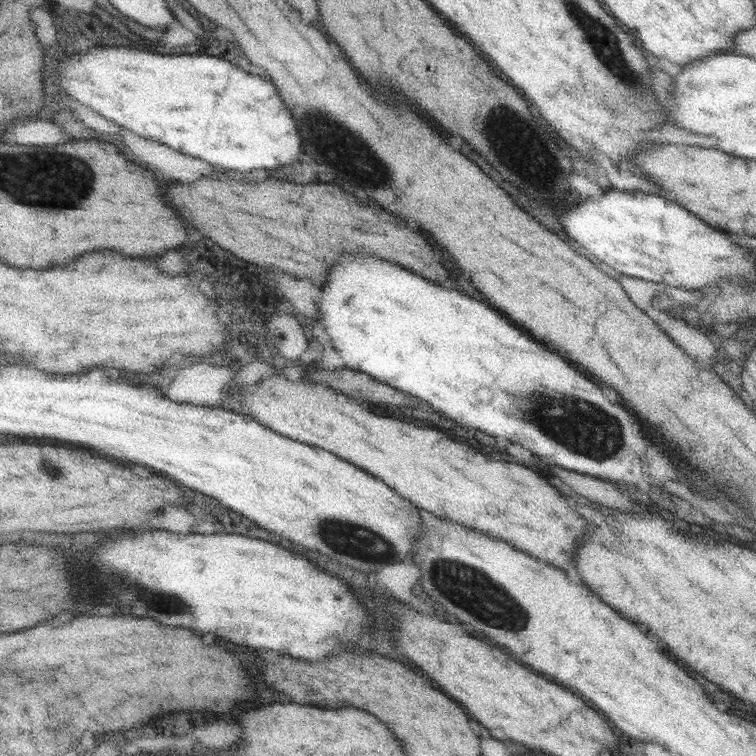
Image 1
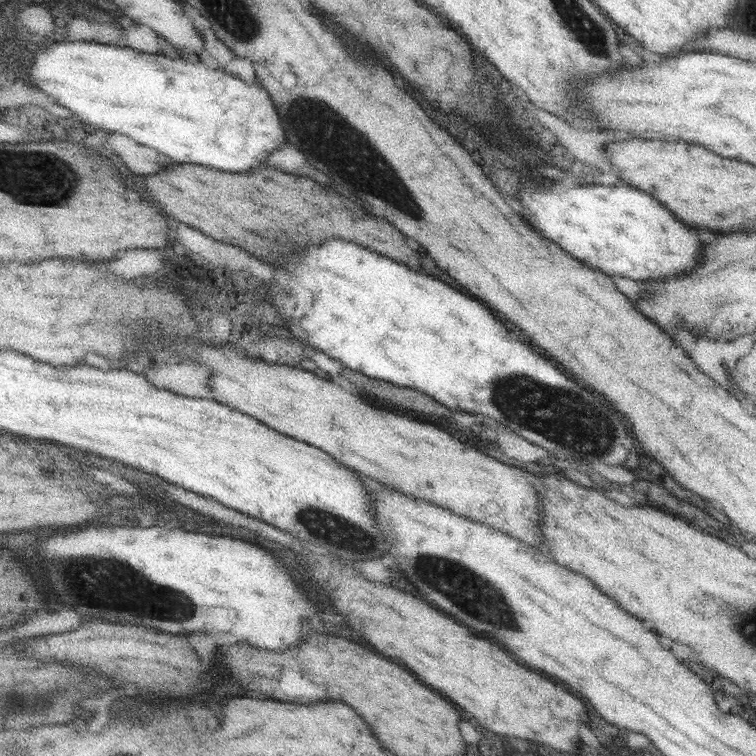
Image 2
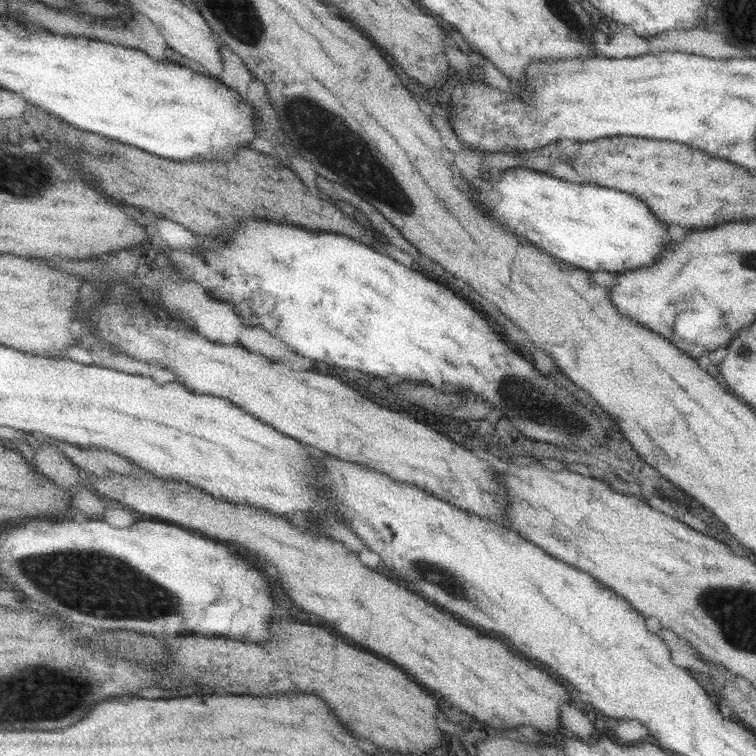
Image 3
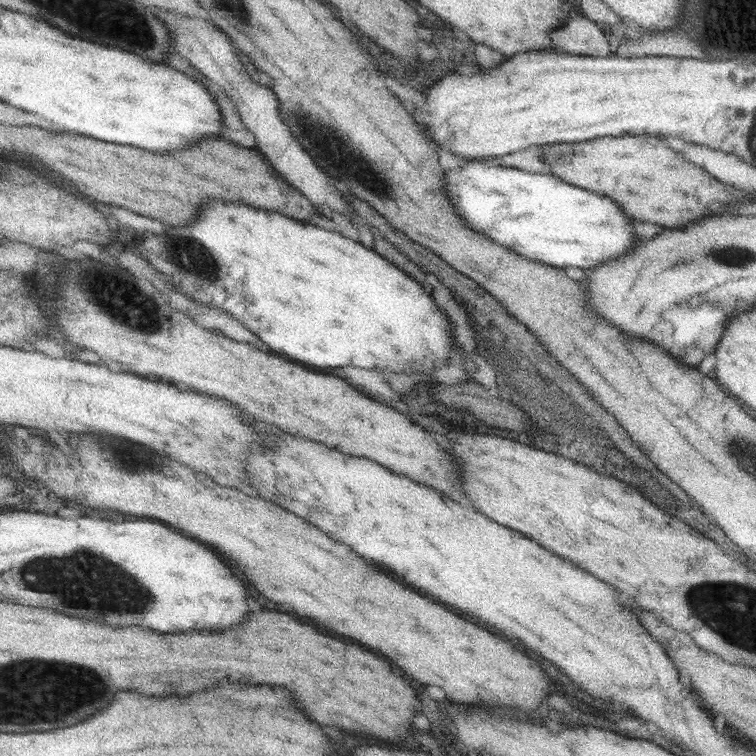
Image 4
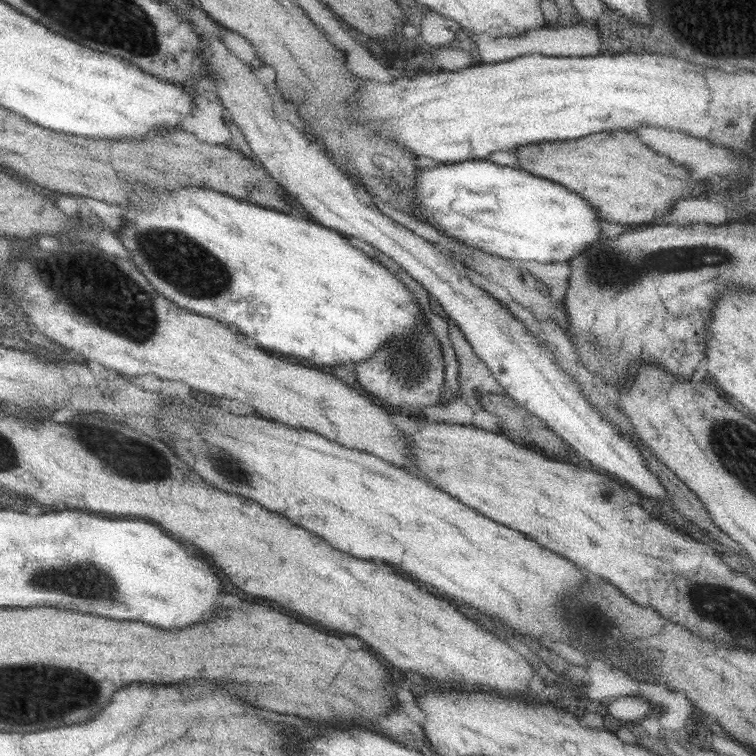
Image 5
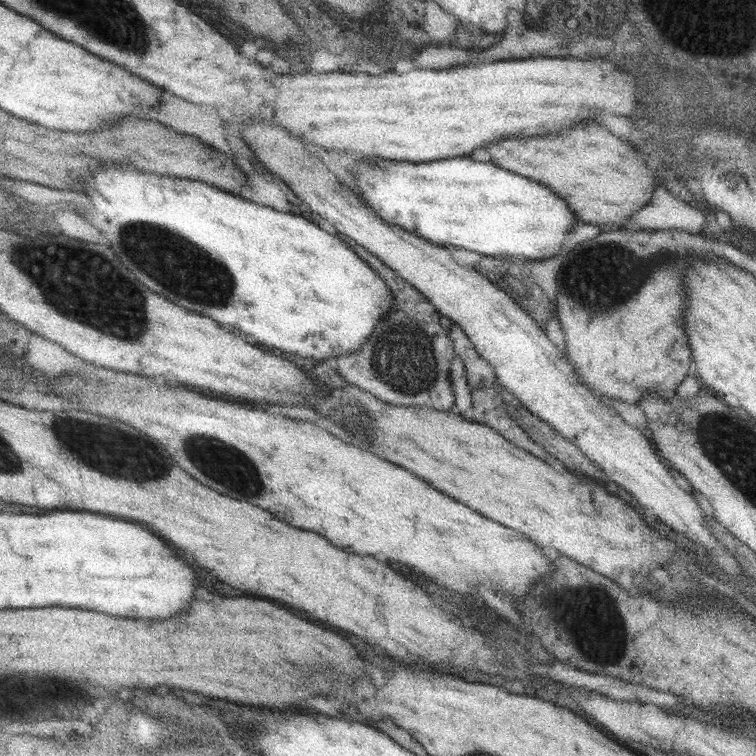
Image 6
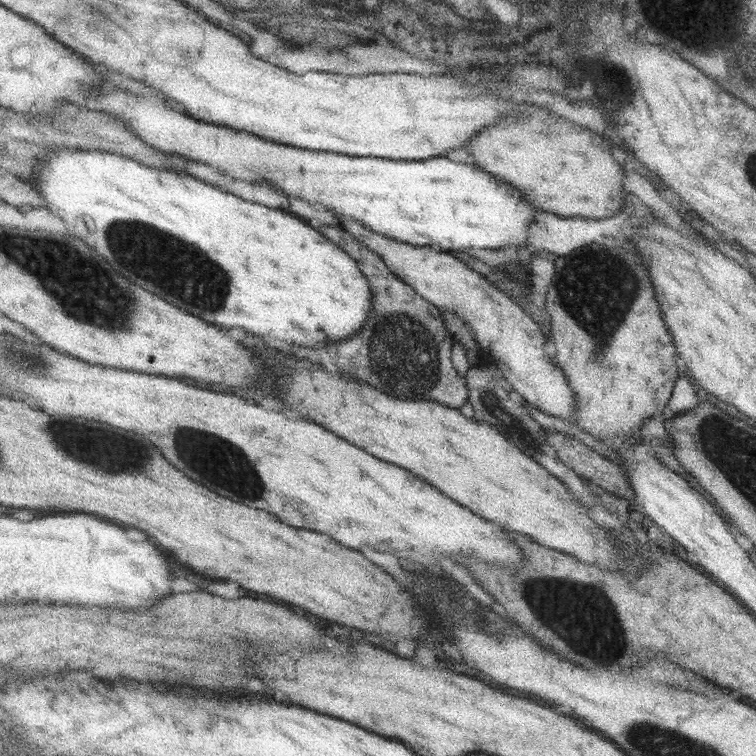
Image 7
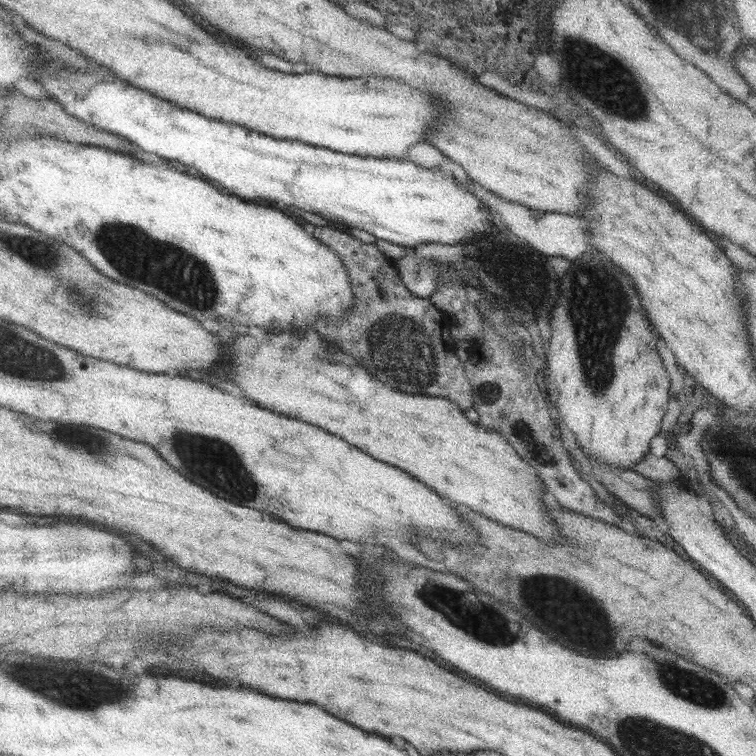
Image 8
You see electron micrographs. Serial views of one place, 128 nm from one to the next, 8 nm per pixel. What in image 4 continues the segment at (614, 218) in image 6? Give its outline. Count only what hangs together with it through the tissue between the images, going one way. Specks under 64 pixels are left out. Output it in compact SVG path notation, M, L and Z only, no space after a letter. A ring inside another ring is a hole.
M605 136L583 142L555 143L549 152L541 154L540 160L563 182L609 196L631 220L651 222L668 229L707 217L707 206L711 202L735 204L739 200L739 204L753 196L713 180L655 136Z

